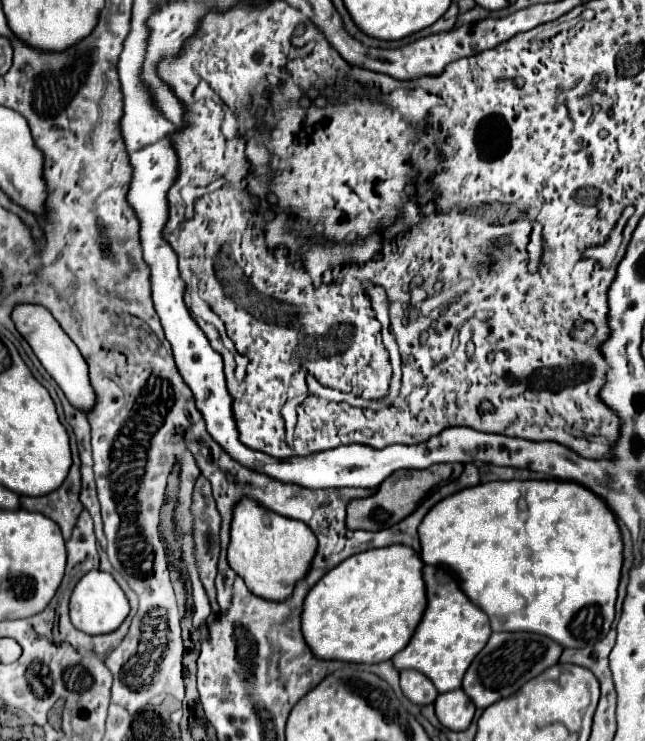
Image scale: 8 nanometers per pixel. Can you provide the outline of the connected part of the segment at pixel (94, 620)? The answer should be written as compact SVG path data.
M89 571L75 585L71 601L69 601L71 623L87 635L113 633L127 619L129 611L131 611L131 607L129 607L129 601L125 597L123 589L117 585L117 581L111 577L111 573L103 573L103 571Z

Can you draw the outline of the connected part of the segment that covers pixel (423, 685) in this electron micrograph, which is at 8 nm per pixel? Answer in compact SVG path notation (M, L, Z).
M405 669L401 673L401 689L417 705L429 705L439 695L439 691L431 683L431 679L427 679L423 673L419 673L415 669Z

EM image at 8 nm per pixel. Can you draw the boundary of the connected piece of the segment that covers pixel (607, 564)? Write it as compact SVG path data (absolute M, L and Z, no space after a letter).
M543 479L543 481L491 481L481 483L477 487L467 487L451 497L445 497L427 513L419 527L419 539L421 539L421 557L427 565L445 565L453 567L453 571L459 577L461 589L465 595L479 605L485 613L489 613L493 631L535 631L539 635L551 637L563 647L585 647L595 645L601 641L615 619L615 599L617 599L617 587L621 579L621 567L623 567L623 539L621 529L617 525L617 517L613 509L607 505L607 501L593 493L591 489L583 487L577 481L559 481L559 479Z

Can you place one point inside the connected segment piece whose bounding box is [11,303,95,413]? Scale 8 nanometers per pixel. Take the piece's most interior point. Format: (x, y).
(57, 353)

